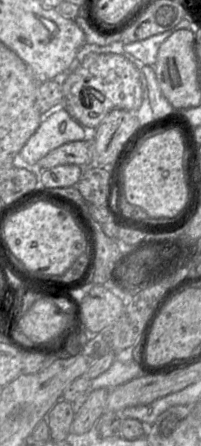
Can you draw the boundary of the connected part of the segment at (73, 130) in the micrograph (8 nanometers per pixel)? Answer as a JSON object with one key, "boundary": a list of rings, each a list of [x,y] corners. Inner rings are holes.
{"boundary":[[[60,106],[43,117],[35,133],[18,153],[18,161],[23,165],[35,168],[37,162],[52,150],[69,142],[89,139],[89,133],[88,130],[70,116],[63,106]]]}

